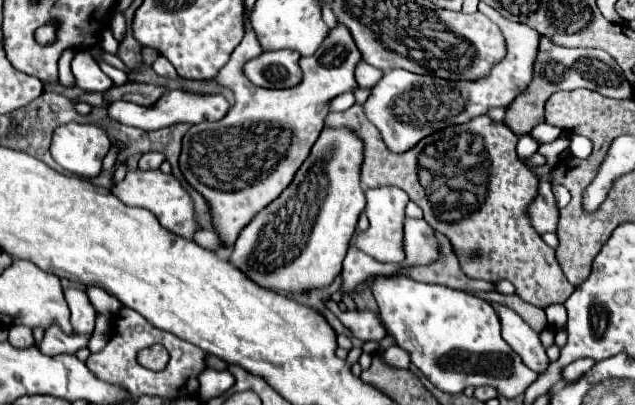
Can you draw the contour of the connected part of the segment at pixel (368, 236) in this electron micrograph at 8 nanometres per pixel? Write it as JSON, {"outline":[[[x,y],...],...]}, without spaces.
{"outline":[[[382,186],[365,190],[365,198],[367,198],[365,210],[369,216],[369,228],[365,232],[355,230],[349,244],[369,254],[377,262],[391,262],[391,264],[403,262],[403,218],[405,218],[405,206],[409,202],[409,196],[401,188]]]}

